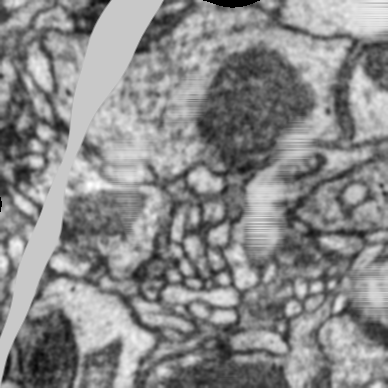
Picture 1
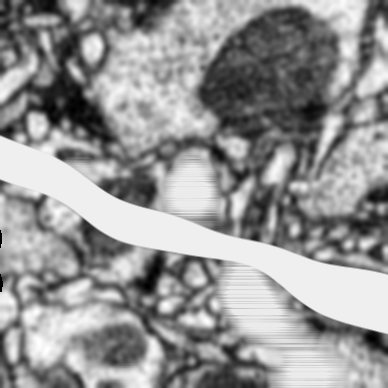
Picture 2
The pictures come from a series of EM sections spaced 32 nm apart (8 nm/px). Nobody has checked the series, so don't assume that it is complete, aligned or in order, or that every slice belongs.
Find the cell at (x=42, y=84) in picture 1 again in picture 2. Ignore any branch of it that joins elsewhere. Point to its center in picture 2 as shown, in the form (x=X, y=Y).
(x=91, y=48)

